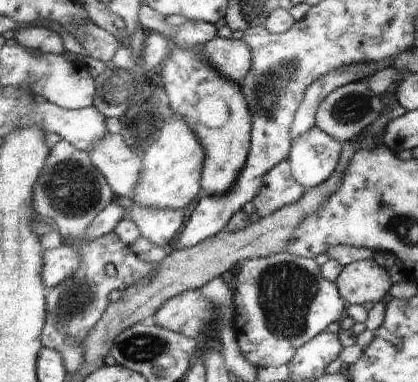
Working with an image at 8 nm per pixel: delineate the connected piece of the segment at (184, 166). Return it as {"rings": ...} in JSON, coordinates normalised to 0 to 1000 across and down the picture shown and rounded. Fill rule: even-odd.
{"rings":[[[411,291],[380,361],[340,411],[340,466],[316,521],[325,534],[392,545],[392,550],[457,547],[481,497],[481,455],[488,429],[488,387],[464,359],[440,309]]]}

